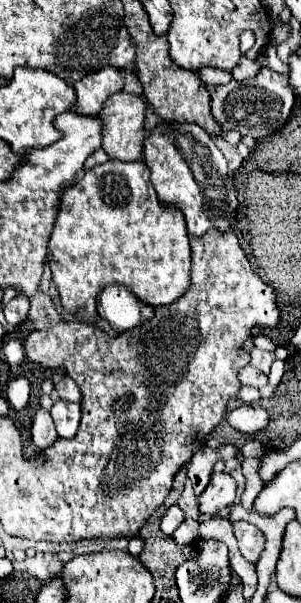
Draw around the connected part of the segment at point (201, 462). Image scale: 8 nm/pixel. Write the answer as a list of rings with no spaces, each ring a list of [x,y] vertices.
[[[224,444],[220,448],[200,448],[192,460],[186,464],[188,478],[194,486],[194,494],[200,496],[204,492],[204,486],[210,482],[210,474],[213,473],[214,462],[218,460],[230,460],[240,454],[240,448],[234,444]]]

